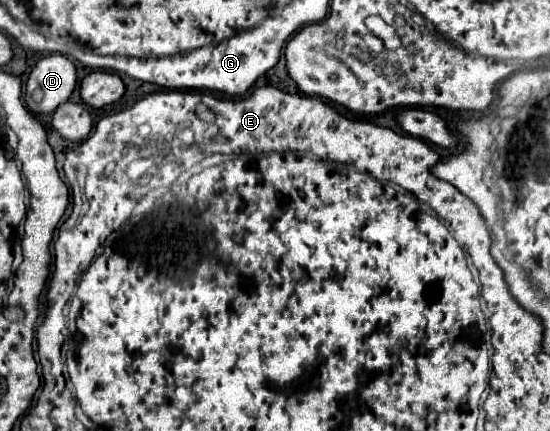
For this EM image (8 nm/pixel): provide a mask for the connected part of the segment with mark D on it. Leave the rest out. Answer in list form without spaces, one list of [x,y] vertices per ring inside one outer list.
[[[47,55],[29,73],[25,103],[35,115],[55,113],[55,109],[71,97],[75,83],[75,65],[63,55]]]

